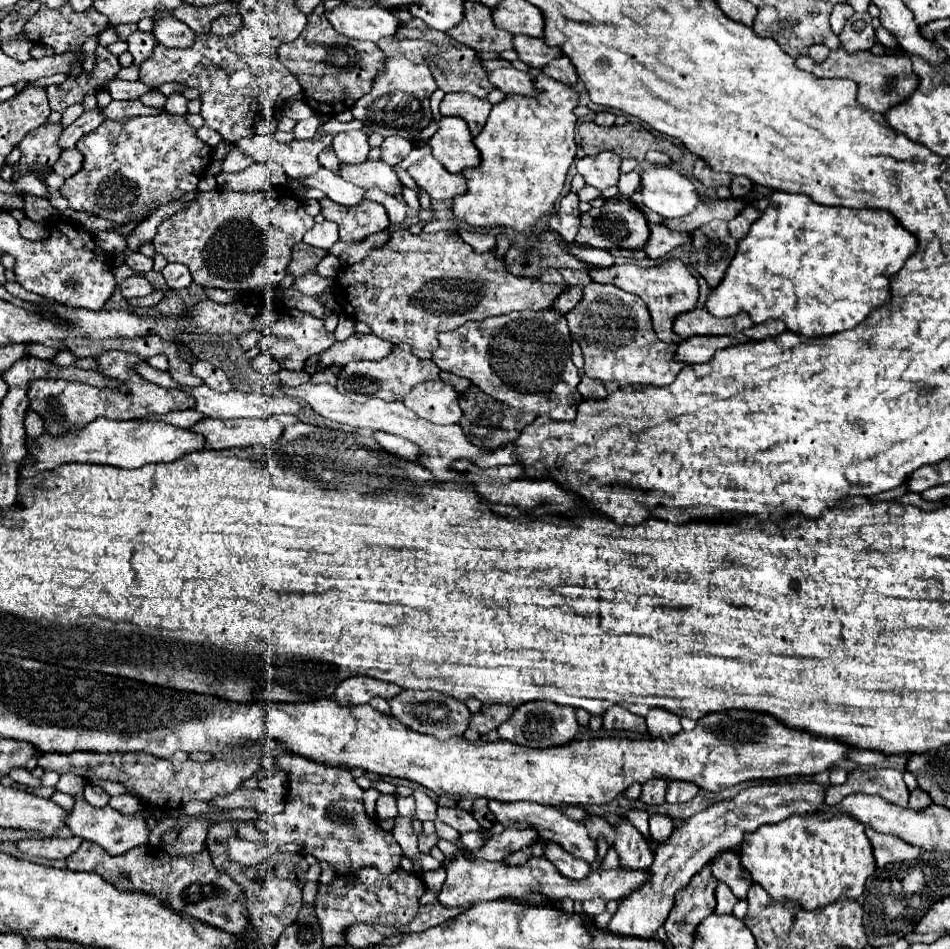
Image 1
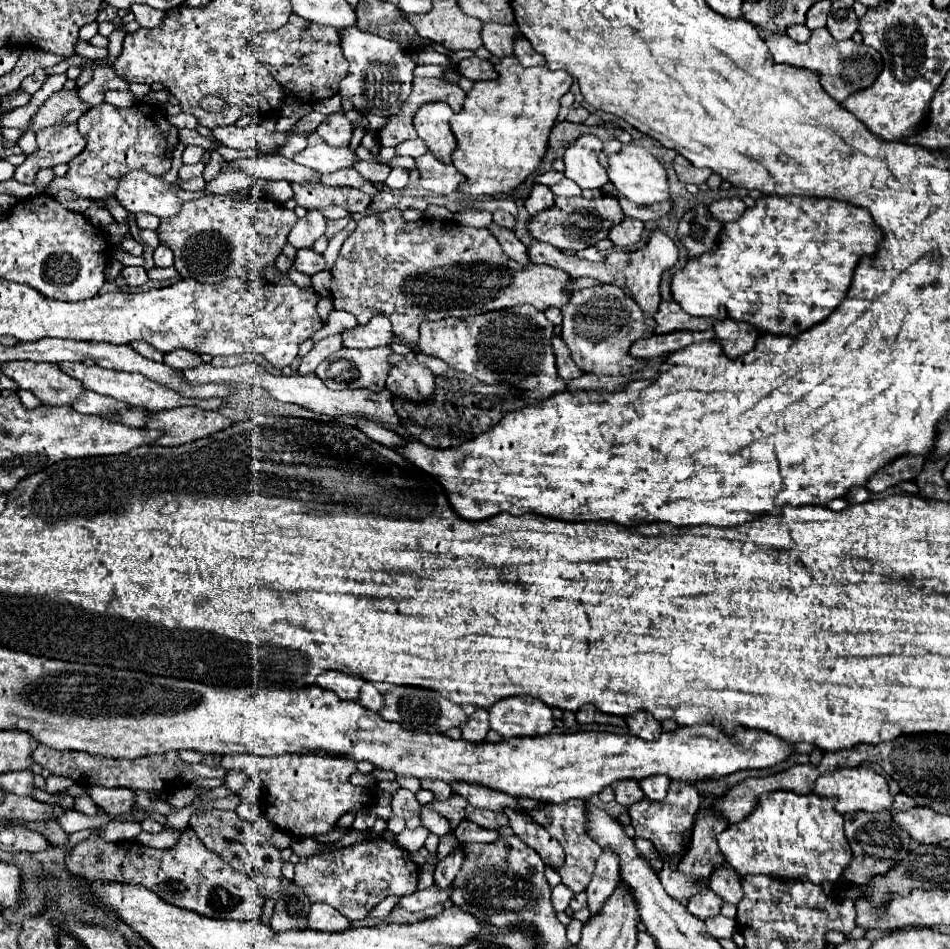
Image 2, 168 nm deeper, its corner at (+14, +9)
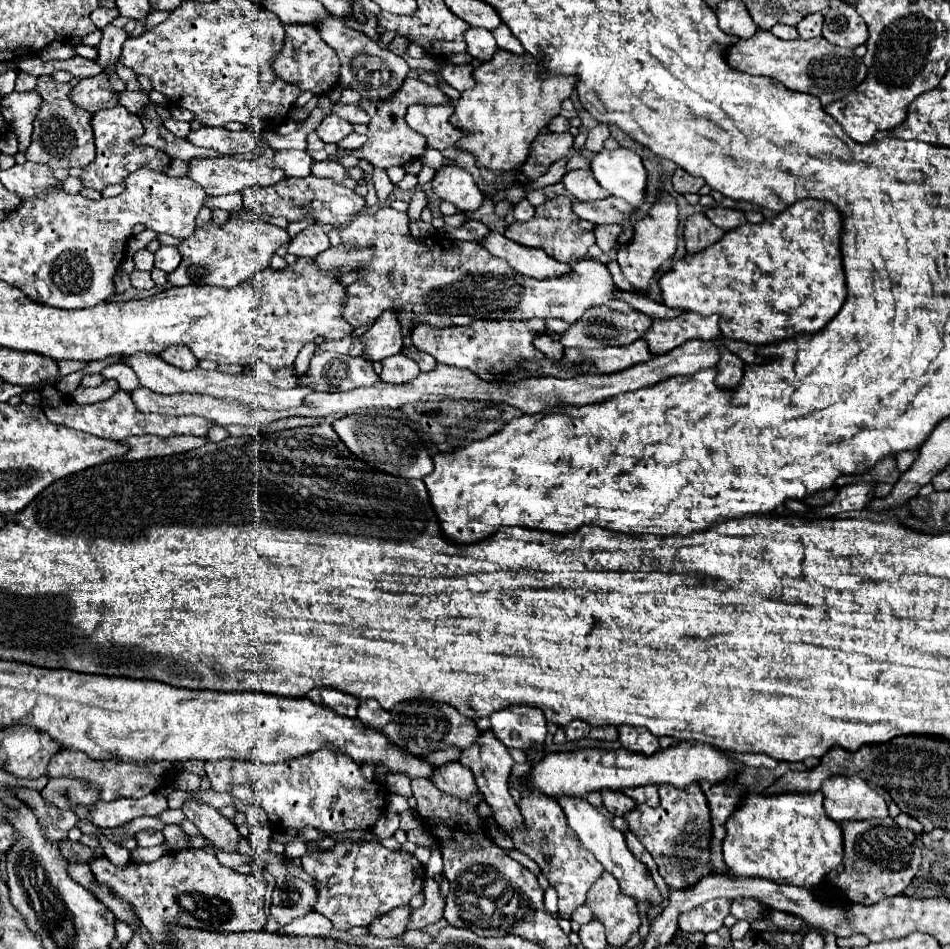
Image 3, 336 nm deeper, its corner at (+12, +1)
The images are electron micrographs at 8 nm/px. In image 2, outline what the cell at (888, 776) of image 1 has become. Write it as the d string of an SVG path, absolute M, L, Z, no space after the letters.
M856 766L856 768L838 768L832 774L822 774L822 778L818 778L816 786L814 786L814 794L830 800L836 808L836 812L846 814L846 812L880 812L880 810L890 810L894 804L894 796L888 790L888 782L884 776L880 776L878 772L874 772L868 766Z

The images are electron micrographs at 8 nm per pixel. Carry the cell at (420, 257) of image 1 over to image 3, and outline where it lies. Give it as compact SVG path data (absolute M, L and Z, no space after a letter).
M382 206L376 214L368 218L354 218L350 228L340 230L342 242L346 244L364 244L374 250L374 260L370 268L362 268L360 280L348 286L344 320L348 320L354 328L372 326L374 320L388 308L398 308L402 318L402 332L410 334L410 320L414 316L422 316L426 324L446 328L446 326L466 326L474 320L494 320L494 318L510 318L510 320L530 320L530 318L558 318L568 324L574 324L584 316L588 308L604 306L614 298L618 290L612 282L608 268L594 260L584 258L574 264L574 274L566 274L560 278L536 280L522 274L516 274L502 258L488 254L478 242L452 242L450 238L414 238L408 232L408 216L406 212L398 212L394 208Z

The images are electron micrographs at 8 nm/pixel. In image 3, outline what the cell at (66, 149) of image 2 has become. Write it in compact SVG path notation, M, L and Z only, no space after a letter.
M38 76L38 84L34 90L40 94L42 104L40 104L40 110L34 118L32 144L26 150L26 160L46 164L52 170L88 166L96 158L94 132L90 126L92 114L84 108L78 108L70 100L70 92L72 92L70 84L56 82L52 76Z

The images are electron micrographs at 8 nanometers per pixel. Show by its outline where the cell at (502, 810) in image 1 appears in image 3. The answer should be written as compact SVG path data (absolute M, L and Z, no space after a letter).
M448 762L438 766L432 772L430 782L434 782L438 790L446 794L454 794L458 798L468 798L468 794L476 794L474 776L468 768L460 766L460 762Z

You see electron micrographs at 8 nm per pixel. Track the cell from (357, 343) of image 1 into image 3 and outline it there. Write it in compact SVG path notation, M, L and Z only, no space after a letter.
M396 308L382 312L376 322L368 328L362 336L364 342L364 358L376 362L400 352L402 344L402 328L400 328L400 314Z

